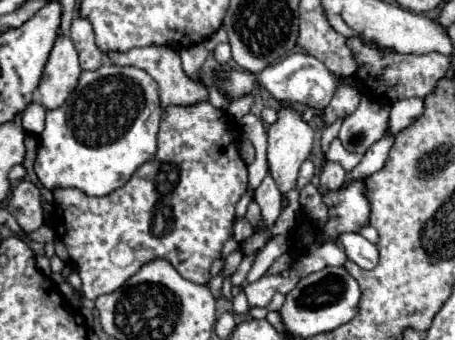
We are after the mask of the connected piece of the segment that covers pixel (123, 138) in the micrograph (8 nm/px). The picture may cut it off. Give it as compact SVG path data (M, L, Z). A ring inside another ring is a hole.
M104 64L98 70L82 72L76 90L70 98L54 110L46 112L46 128L40 134L40 148L36 156L36 176L44 188L78 188L86 196L106 196L124 186L138 166L156 156L156 138L160 128L162 108L156 80L134 66Z

